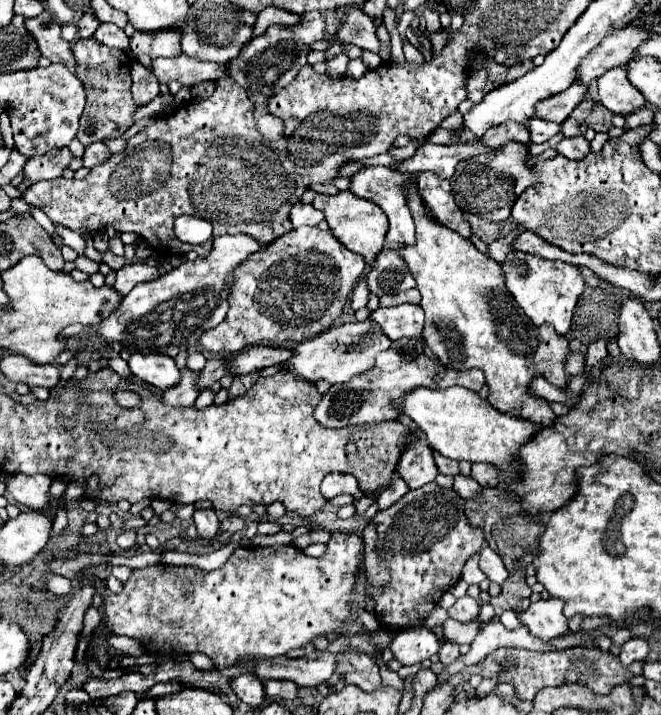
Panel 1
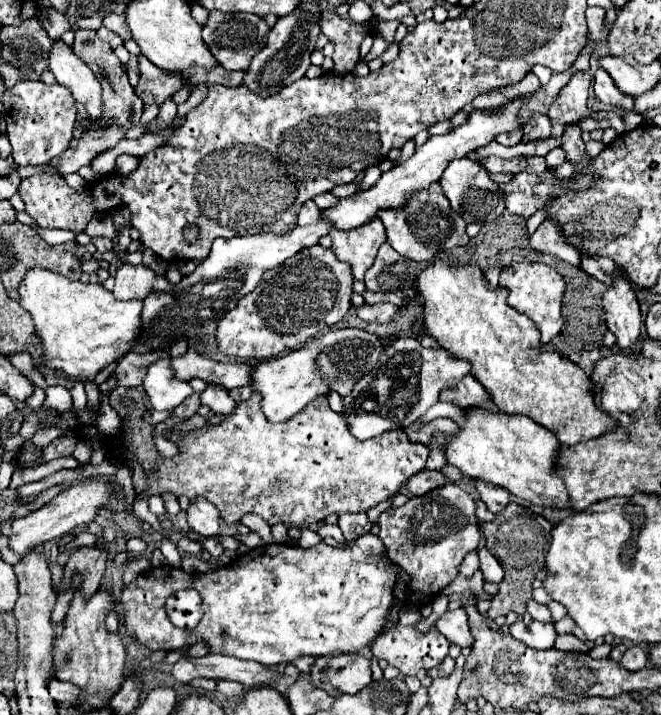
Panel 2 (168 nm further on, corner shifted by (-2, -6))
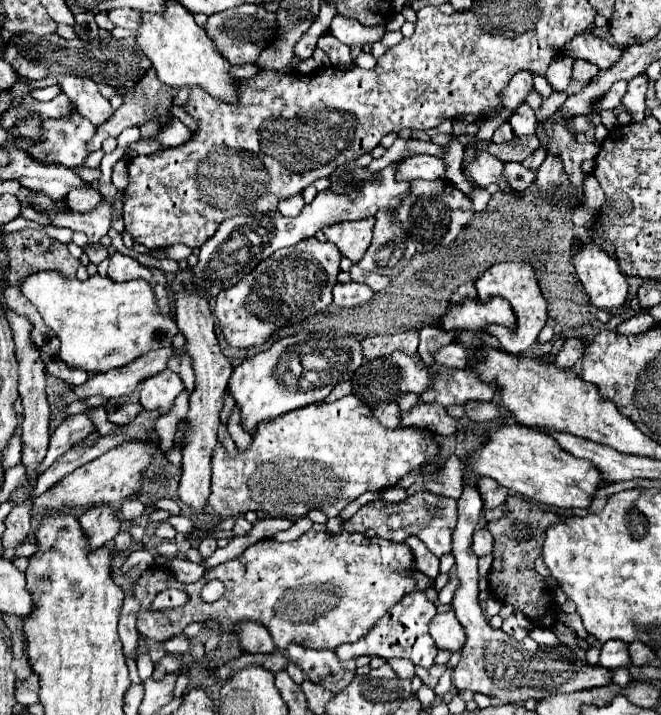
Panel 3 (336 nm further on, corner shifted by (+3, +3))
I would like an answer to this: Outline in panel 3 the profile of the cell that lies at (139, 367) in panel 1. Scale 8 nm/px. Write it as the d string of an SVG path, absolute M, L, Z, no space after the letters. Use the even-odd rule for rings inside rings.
M163 370L143 382L139 402L149 412L157 410L159 414L167 414L173 408L175 398L183 392L183 388L185 386L175 372Z

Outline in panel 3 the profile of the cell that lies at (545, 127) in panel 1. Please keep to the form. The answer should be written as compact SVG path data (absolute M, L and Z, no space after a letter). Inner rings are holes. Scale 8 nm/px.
M521 104L513 112L513 116L509 118L509 124L511 124L515 136L527 136L527 134L533 134L535 132L537 118L535 118L535 112L531 110L529 104Z

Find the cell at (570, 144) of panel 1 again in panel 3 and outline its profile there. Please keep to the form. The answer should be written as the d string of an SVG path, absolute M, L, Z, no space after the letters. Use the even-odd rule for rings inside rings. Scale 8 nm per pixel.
M537 148L529 158L523 160L523 166L529 168L529 170L537 170L543 160L545 160L545 150L543 150L543 148Z

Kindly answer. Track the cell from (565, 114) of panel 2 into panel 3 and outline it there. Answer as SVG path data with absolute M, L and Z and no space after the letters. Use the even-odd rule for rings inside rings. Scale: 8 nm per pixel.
M559 56L559 58L555 58L555 62L551 62L545 78L553 86L553 90L563 92L569 86L569 82L571 82L571 66L573 66L573 60L569 56Z

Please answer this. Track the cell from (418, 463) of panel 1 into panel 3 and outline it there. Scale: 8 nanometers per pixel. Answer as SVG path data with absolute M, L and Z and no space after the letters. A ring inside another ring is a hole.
M451 456L437 474L425 476L425 488L445 498L459 498L463 492L463 462Z

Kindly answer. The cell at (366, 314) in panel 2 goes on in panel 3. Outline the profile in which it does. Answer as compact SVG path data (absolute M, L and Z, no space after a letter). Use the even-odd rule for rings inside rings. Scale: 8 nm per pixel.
M347 282L347 284L335 284L335 290L333 290L333 302L337 306L359 306L367 300L371 300L373 296L373 290L367 286L367 284L355 284L355 282Z

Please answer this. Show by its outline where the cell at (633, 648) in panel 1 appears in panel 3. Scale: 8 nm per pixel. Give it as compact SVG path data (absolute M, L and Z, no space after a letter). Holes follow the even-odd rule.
M607 640L601 646L601 656L599 656L599 666L603 668L619 668L619 666L629 666L629 654L627 654L627 644L619 640Z

